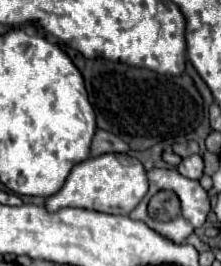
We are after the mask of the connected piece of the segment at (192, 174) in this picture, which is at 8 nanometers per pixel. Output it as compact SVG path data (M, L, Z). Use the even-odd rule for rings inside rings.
M191 155L191 157L183 159L177 169L179 169L179 173L183 177L201 179L201 175L203 175L203 159L201 159L201 155Z

